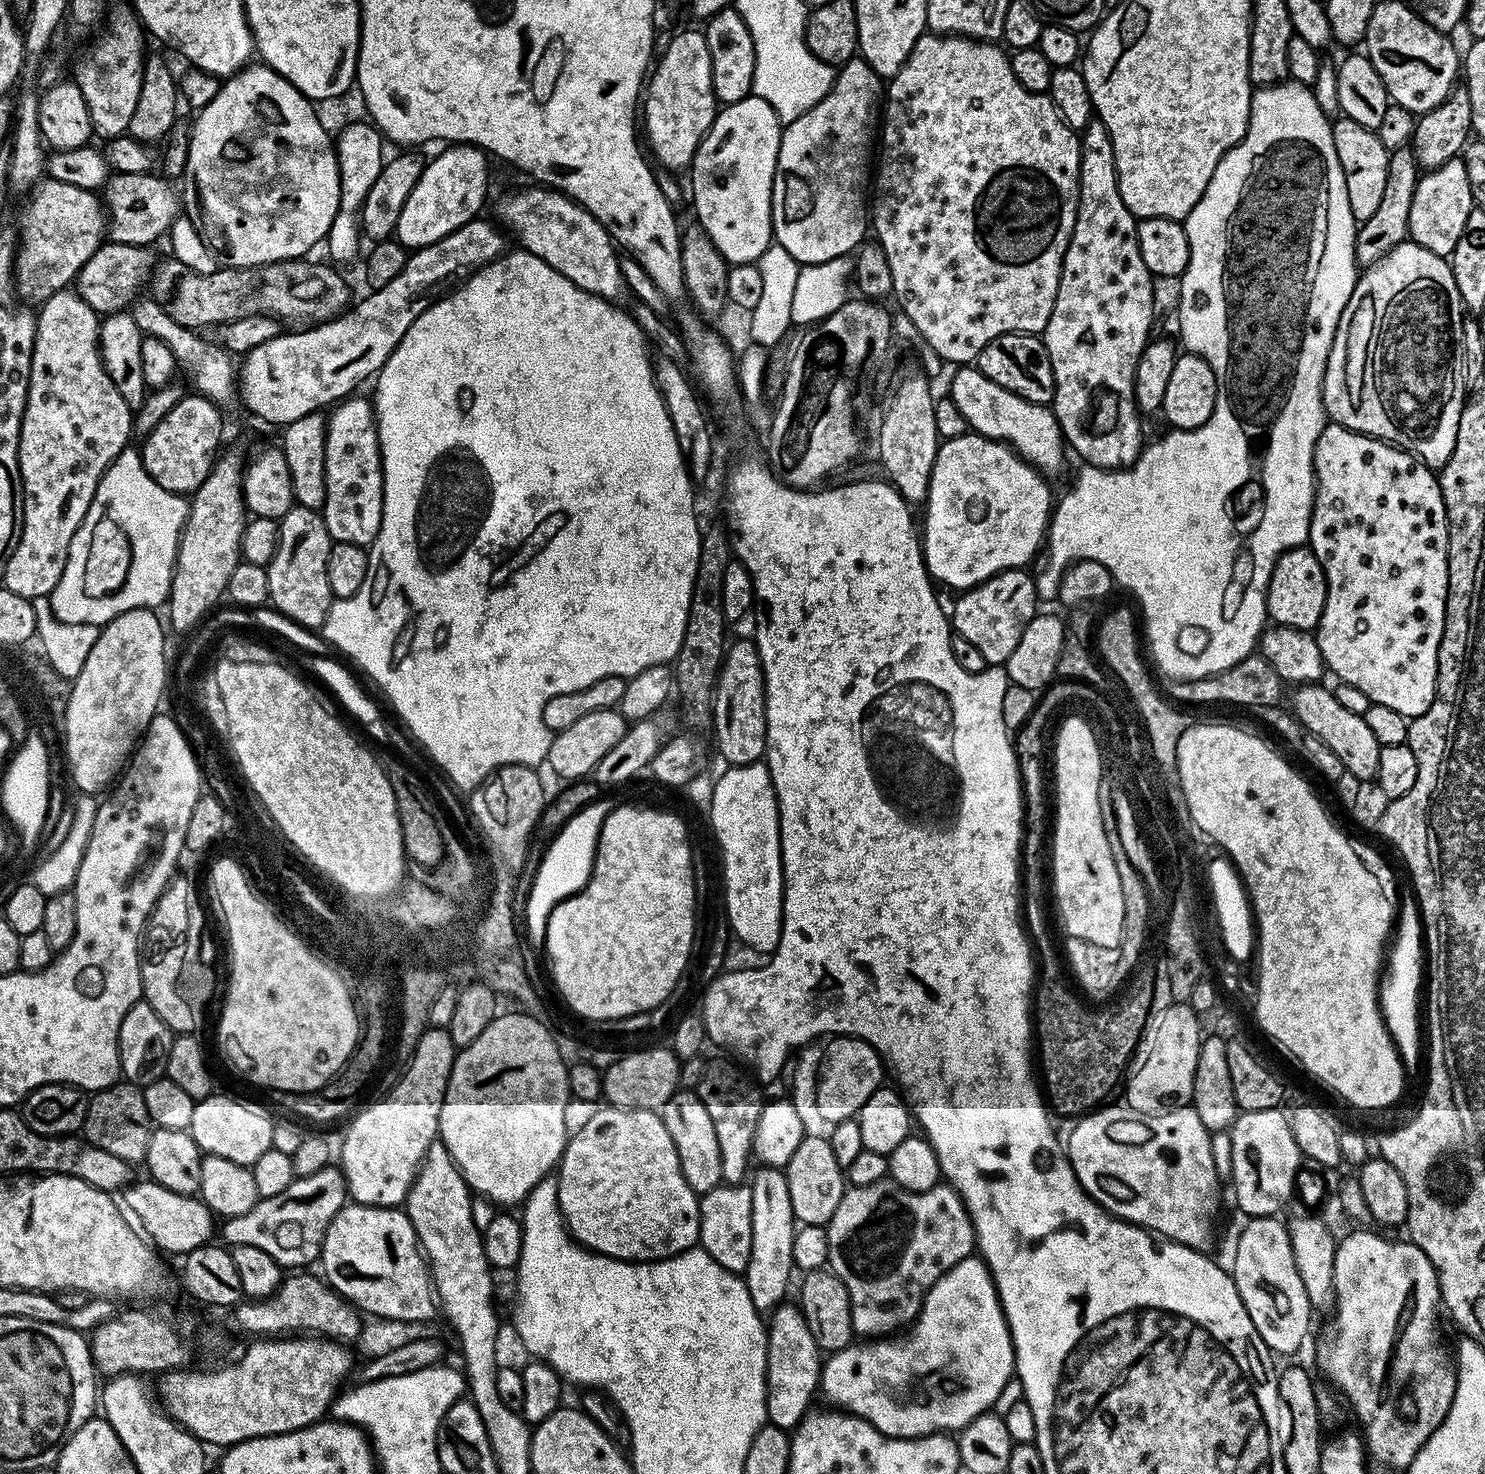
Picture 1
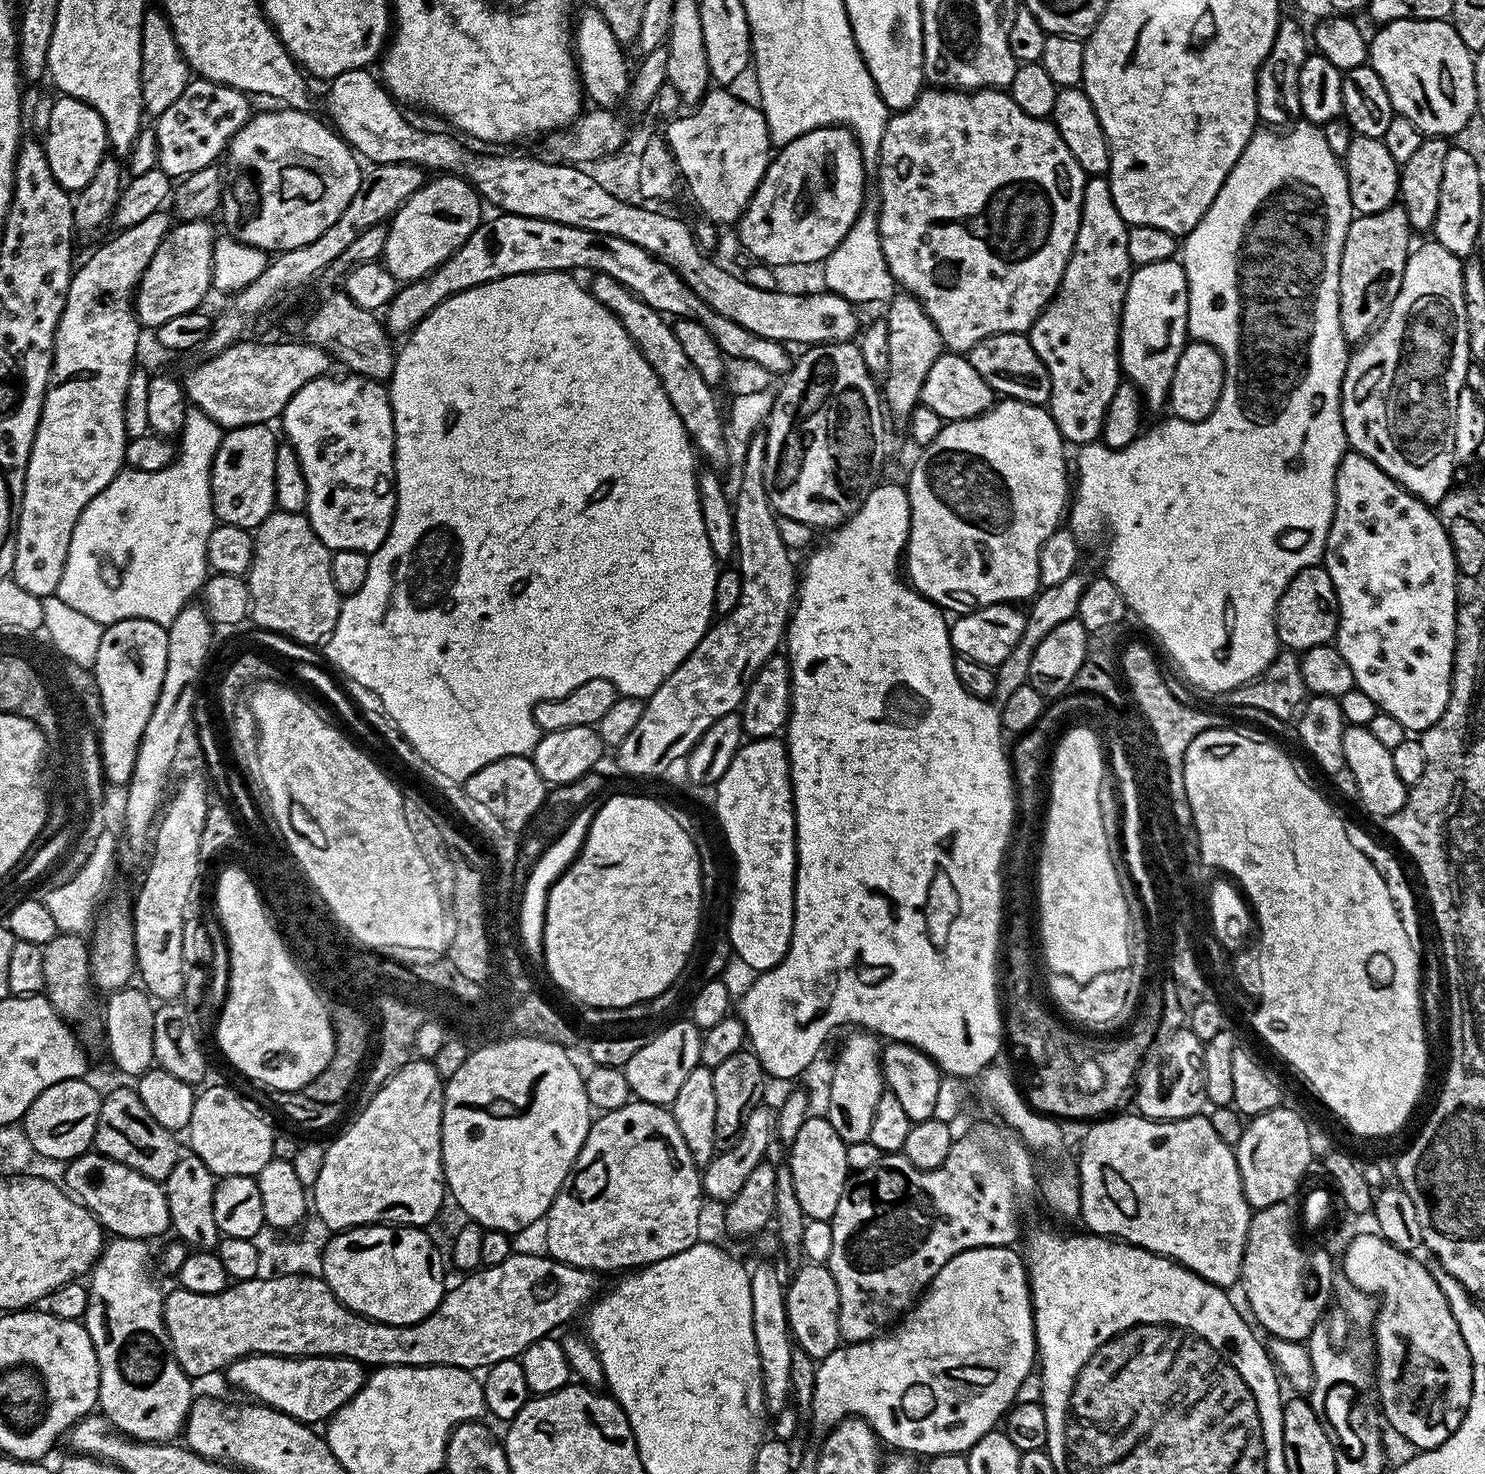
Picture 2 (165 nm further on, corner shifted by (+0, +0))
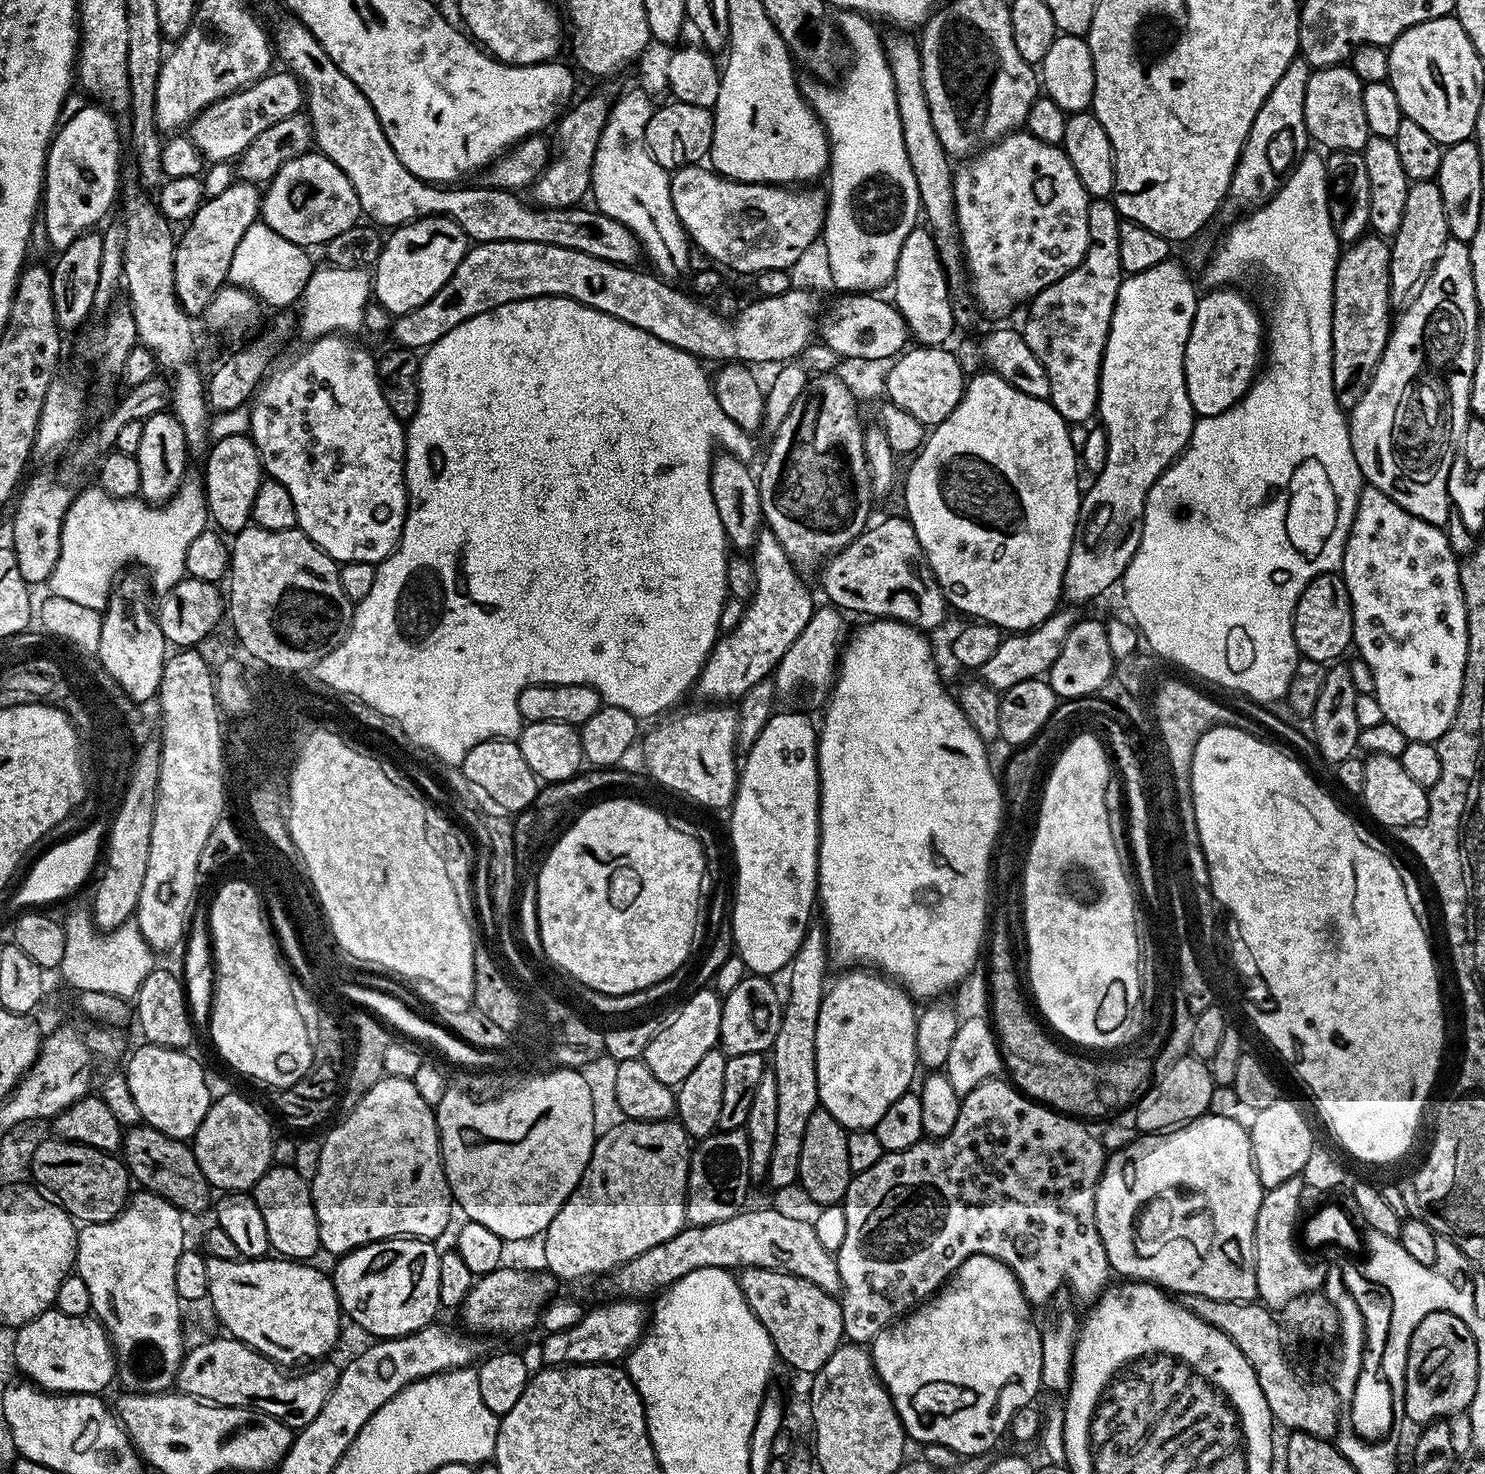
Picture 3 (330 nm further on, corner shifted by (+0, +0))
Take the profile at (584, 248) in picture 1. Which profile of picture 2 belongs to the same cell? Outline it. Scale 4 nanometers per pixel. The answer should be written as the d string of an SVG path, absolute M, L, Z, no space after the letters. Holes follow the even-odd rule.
M597 275L593 280L596 281L590 284L592 295L598 302L602 302L602 306L609 308L619 318L626 334L630 334L630 338L640 349L642 358L646 358L646 362L650 362L650 370L654 370L654 374L658 374L658 382L662 382L662 390L666 390L666 398L670 398L670 406L674 406L678 418L682 418L682 426L688 431L688 438L692 441L693 449L701 457L704 455L708 459L705 461L711 467L717 470L723 469L723 464L728 460L728 448L724 445L724 436L726 440L725 417L722 415L722 410L720 414L720 404L716 401L715 394L712 393L715 392L713 385L707 384L702 379L702 374L698 374L698 369L691 364L690 358L686 358L686 353L682 350L676 337L675 327L661 313L654 311L646 302L642 302L629 288L622 286L614 278Z

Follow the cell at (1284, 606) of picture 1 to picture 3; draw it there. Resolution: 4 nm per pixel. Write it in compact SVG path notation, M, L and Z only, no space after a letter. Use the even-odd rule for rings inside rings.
M1327 572L1306 586L1292 614L1294 642L1301 657L1327 665L1336 662L1352 644L1352 603L1344 585L1343 575Z

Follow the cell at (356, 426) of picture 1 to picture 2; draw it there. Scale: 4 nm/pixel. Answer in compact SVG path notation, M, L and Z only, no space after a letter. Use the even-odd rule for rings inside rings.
M344 374L341 380L332 380L331 375L319 376L317 380L306 382L294 398L284 407L282 425L287 443L291 444L298 456L298 462L302 468L302 474L306 478L306 490L308 491L308 520L312 523L312 529L318 534L318 538L330 550L358 550L369 554L378 550L386 538L386 534L392 525L392 517L396 515L396 431L392 421L392 401L388 399L387 387L379 380L369 380L357 374Z

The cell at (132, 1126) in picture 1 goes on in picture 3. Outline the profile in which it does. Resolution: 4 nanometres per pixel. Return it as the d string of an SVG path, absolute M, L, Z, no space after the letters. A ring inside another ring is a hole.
M147 1126L129 1128L122 1136L122 1159L125 1168L128 1169L129 1177L135 1183L137 1180L140 1183L139 1187L143 1191L153 1192L163 1200L168 1200L175 1208L179 1208L181 1213L200 1212L207 1206L208 1192L210 1193L208 1179L202 1174L202 1170L198 1166L198 1158L185 1141L175 1140Z

